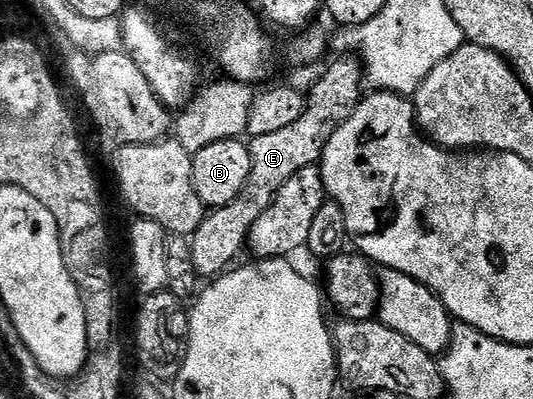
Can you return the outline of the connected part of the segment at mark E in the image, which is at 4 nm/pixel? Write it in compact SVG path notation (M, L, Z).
M341 55L337 58L339 58L338 61L333 61L326 67L325 74L314 83L313 90L308 90L305 110L303 115L299 115L299 119L295 119L295 123L283 127L280 131L271 131L271 135L254 137L248 142L251 155L251 175L247 179L243 191L230 205L223 205L206 212L201 226L191 234L189 243L191 259L193 260L193 270L196 271L198 278L216 278L234 264L232 261L240 255L241 248L243 250L246 248L251 227L255 227L255 219L259 219L259 215L263 215L263 211L267 211L267 207L271 207L271 203L276 199L283 183L291 180L299 171L303 171L303 167L317 165L331 135L335 135L337 128L357 109L357 104L361 102L363 96L363 90L361 90L361 83L363 85L362 62L353 55Z

